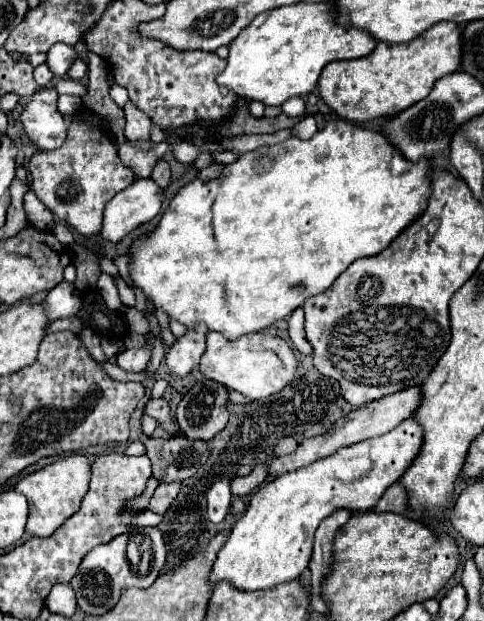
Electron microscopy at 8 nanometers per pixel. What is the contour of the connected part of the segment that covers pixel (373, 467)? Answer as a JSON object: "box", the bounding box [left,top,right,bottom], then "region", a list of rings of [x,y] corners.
{"box":[209,420,423,592],"region":[[[405,420],[403,424],[395,426],[391,432],[375,438],[361,440],[351,446],[339,448],[335,454],[321,458],[305,468],[287,472],[265,486],[261,486],[253,496],[247,510],[239,516],[235,526],[229,530],[225,544],[217,552],[217,558],[213,562],[209,582],[229,582],[231,586],[239,588],[241,592],[255,592],[255,590],[271,590],[279,584],[291,582],[301,576],[301,572],[307,568],[313,552],[313,536],[319,526],[319,522],[335,512],[337,508],[349,508],[349,510],[367,510],[377,504],[377,500],[383,496],[387,486],[395,484],[401,474],[407,470],[407,466],[417,456],[423,442],[423,432],[417,422]]]}

